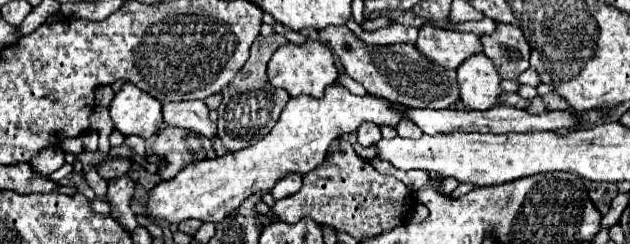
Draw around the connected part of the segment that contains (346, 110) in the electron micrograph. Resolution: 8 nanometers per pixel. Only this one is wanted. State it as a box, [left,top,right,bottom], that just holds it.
[145,83,399,223]

